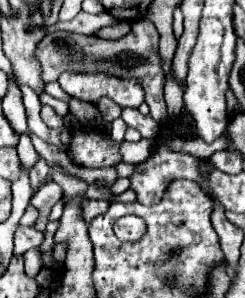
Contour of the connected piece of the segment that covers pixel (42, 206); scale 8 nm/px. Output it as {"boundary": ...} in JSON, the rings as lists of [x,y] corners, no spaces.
{"boundary":[[[48,182],[44,184],[36,194],[34,198],[30,200],[30,204],[40,212],[38,214],[38,220],[34,224],[34,228],[38,232],[44,232],[46,230],[46,222],[48,222],[48,214],[52,210],[52,206],[58,202],[63,196],[61,187],[55,182]]]}

